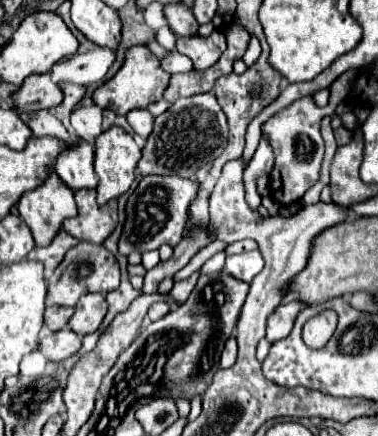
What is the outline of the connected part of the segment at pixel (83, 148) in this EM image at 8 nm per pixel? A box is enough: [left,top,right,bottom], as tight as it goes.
[55,139,97,191]

